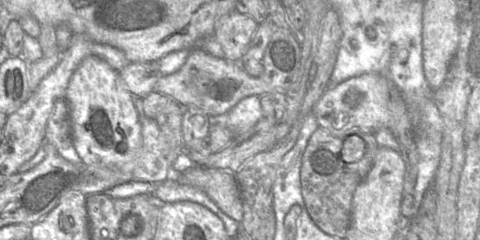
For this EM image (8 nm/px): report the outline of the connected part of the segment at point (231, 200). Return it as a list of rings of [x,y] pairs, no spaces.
[[[194,165],[181,173],[172,173],[170,178],[201,189],[222,212],[236,222],[242,220],[242,201],[235,173]]]

